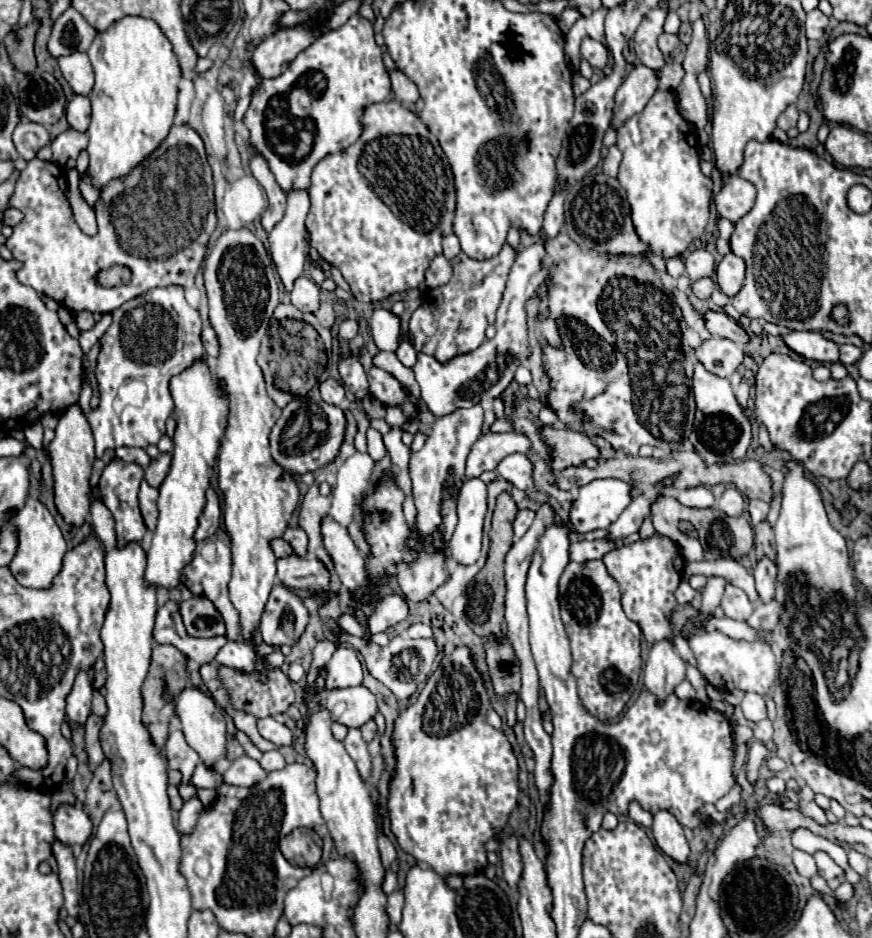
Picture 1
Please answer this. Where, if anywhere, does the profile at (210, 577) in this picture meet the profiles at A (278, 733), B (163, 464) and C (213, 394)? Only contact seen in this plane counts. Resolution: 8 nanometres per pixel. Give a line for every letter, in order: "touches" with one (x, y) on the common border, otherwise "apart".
A: apart
B: apart
C: touches (190, 561)

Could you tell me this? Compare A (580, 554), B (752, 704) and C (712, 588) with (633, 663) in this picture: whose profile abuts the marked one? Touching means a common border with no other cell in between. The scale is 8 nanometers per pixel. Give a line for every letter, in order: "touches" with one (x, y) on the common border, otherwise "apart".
A: touches (586, 561)
B: apart
C: apart

